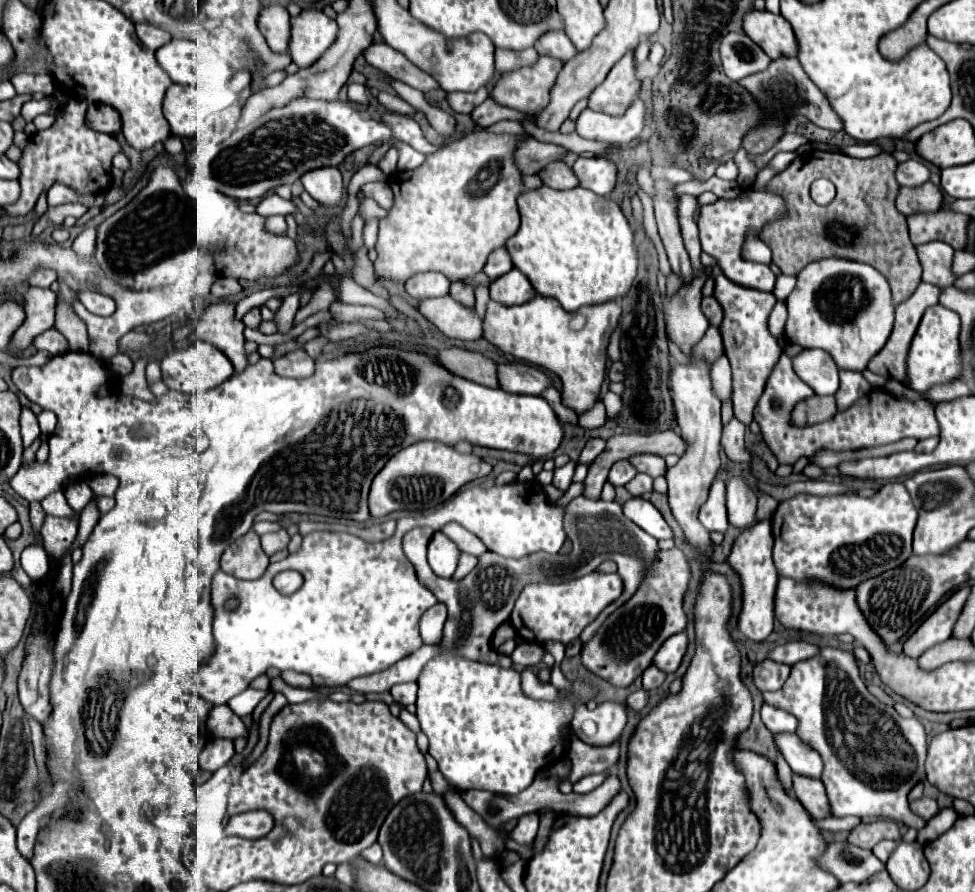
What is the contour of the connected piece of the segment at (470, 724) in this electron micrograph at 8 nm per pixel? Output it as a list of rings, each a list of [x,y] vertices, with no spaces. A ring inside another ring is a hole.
[[[442,649],[422,669],[416,705],[416,717],[430,741],[428,753],[438,761],[438,769],[452,789],[484,789],[502,795],[518,795],[534,781],[540,768],[550,768],[558,761],[550,755],[563,755],[567,743],[562,731],[571,723],[576,707],[574,699],[564,691],[560,691],[560,699],[556,701],[534,701],[522,693],[518,671],[468,661],[450,649]]]

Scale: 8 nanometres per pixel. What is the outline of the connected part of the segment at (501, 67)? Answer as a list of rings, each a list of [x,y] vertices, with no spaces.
[[[496,49],[496,71],[498,73],[510,73],[528,65],[534,65],[538,61],[538,53],[534,49],[524,51],[504,51]]]

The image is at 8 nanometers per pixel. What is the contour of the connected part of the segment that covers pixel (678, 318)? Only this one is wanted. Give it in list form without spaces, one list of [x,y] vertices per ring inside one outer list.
[[[694,278],[690,285],[680,287],[672,297],[668,297],[666,293],[662,295],[668,337],[680,347],[682,353],[692,351],[692,347],[704,337],[710,325],[700,311],[702,287],[707,278]]]

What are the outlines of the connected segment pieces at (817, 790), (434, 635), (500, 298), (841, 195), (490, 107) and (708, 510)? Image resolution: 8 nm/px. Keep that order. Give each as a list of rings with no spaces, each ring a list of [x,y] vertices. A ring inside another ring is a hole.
[[[794,775],[792,779],[794,779],[794,793],[798,801],[804,807],[808,807],[808,811],[816,819],[832,817],[832,807],[828,803],[826,787],[820,779],[810,779],[810,777],[800,777],[800,775]]]
[[[436,603],[420,617],[420,637],[426,645],[438,645],[442,641],[442,627],[446,621],[444,603]]]
[[[512,269],[490,283],[490,297],[502,305],[522,305],[528,303],[528,299],[534,299],[536,291],[526,275]]]
[[[820,149],[800,153],[790,163],[790,167],[778,173],[770,183],[772,191],[778,191],[784,199],[788,199],[788,217],[768,225],[762,233],[762,241],[772,249],[772,263],[776,263],[784,275],[798,275],[798,271],[802,271],[808,263],[824,257],[864,261],[876,267],[890,281],[892,301],[896,305],[906,301],[922,281],[922,265],[918,261],[916,247],[910,241],[906,217],[894,205],[900,191],[900,185],[896,183],[896,167],[898,167],[898,161],[894,159],[892,153],[882,153],[872,159],[854,159],[844,153],[824,153]],[[820,177],[830,179],[838,191],[834,201],[826,207],[816,205],[810,197],[810,185]]]
[[[486,99],[484,103],[480,103],[474,111],[472,111],[472,119],[482,125],[482,127],[490,127],[494,123],[498,123],[500,119],[514,119],[514,121],[522,121],[526,115],[516,111],[516,109],[510,109],[510,107],[504,107],[504,105],[498,105],[494,99]]]
[[[714,479],[708,499],[706,503],[700,507],[700,523],[708,529],[708,531],[720,531],[724,533],[728,529],[728,517],[726,517],[726,499],[724,499],[726,491],[724,491],[724,481],[722,479]]]

